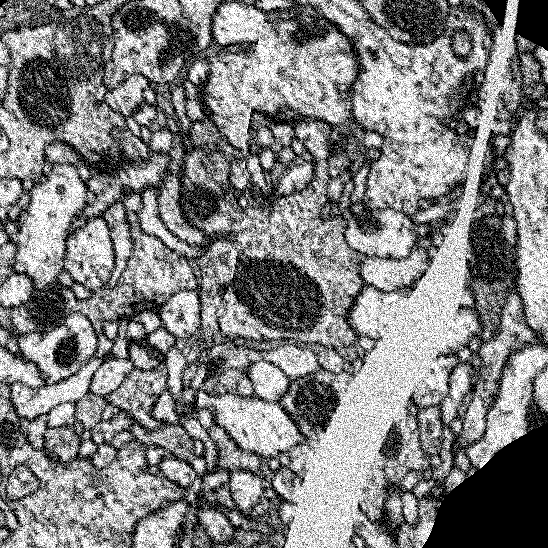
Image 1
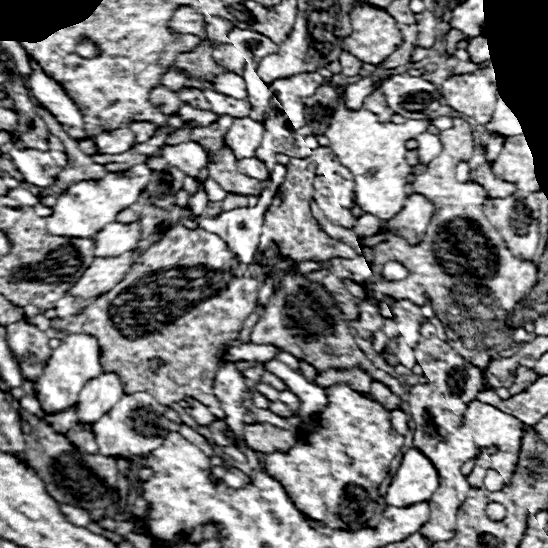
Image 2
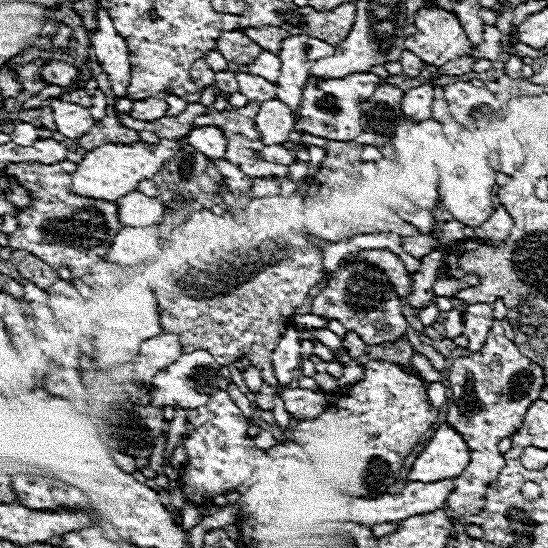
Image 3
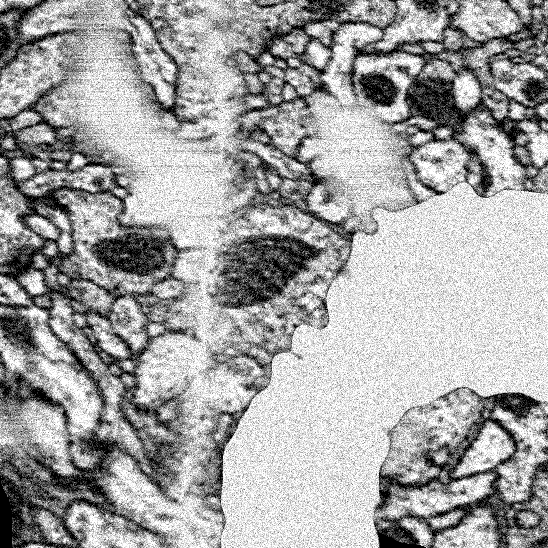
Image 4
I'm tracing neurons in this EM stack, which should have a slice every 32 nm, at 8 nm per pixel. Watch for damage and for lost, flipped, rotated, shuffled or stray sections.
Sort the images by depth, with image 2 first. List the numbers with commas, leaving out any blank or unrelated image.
2, 3, 1, 4

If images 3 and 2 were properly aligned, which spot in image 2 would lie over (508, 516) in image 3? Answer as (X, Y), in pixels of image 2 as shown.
(475, 539)

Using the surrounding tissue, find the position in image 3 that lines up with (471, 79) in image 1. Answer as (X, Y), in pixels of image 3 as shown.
(248, 545)

